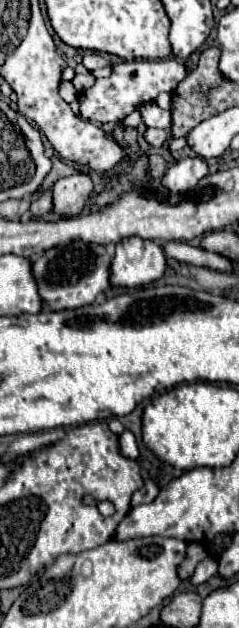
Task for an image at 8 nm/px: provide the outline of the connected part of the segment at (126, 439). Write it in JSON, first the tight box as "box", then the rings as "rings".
{"box":[119,431,139,459],"rings":[[[123,431],[119,435],[119,453],[127,459],[137,459],[139,449],[137,449],[137,443],[135,443],[135,437],[131,431]]]}

